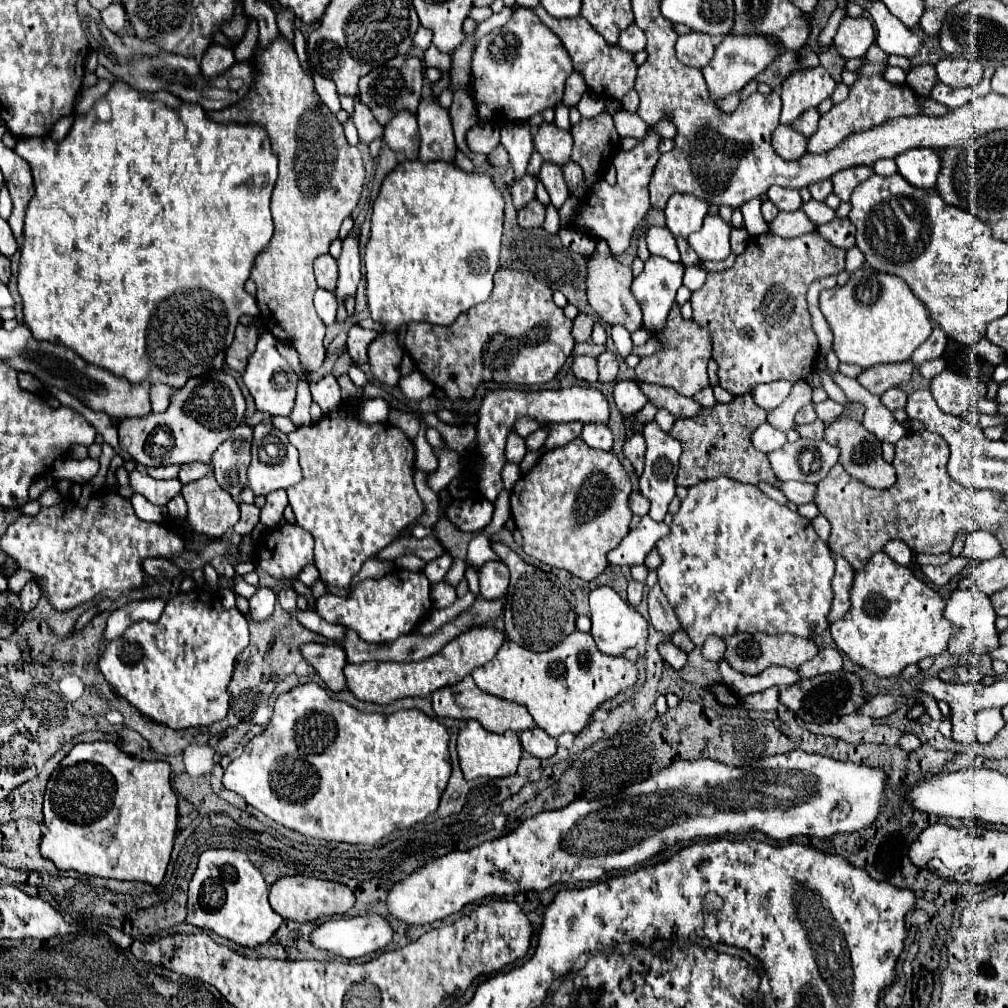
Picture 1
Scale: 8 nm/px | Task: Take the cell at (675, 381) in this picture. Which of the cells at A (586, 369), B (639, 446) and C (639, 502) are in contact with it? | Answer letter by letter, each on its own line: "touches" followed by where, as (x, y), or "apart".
A: apart
B: apart
C: apart

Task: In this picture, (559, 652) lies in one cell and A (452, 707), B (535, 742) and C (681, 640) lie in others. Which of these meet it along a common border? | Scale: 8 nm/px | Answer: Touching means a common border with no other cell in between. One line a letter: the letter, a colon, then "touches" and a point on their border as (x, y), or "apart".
A: touches (504, 699)
B: touches (545, 731)
C: apart

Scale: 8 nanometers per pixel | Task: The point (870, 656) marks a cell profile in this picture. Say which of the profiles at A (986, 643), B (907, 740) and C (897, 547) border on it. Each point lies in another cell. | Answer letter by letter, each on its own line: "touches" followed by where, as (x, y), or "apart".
A: touches (944, 616)
B: apart
C: touches (893, 560)

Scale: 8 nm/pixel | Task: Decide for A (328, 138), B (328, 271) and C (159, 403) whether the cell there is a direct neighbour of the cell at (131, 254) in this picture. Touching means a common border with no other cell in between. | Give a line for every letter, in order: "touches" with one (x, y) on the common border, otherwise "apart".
A: touches (275, 181)
B: apart
C: touches (165, 384)

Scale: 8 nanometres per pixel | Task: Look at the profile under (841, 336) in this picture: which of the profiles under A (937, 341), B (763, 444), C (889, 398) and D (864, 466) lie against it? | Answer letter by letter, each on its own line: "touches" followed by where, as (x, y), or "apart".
A: touches (922, 342)
B: apart
C: apart
D: apart

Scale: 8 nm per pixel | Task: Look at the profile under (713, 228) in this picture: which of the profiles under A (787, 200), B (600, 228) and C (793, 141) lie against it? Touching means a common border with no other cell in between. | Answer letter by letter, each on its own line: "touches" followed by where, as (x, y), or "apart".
A: apart
B: apart
C: apart

